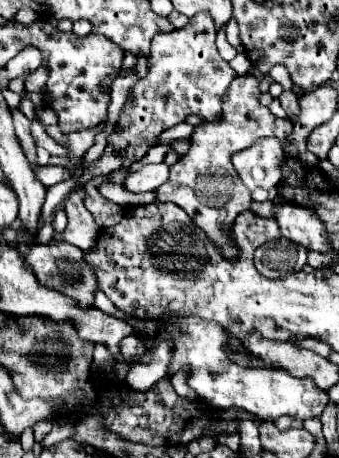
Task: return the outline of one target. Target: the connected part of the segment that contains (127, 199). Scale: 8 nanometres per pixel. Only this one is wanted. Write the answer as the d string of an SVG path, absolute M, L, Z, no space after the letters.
M105 183L105 185L99 185L99 193L111 201L115 201L117 205L147 205L147 203L153 203L155 201L155 193L149 191L149 193L127 193L121 185L113 185L113 183Z

